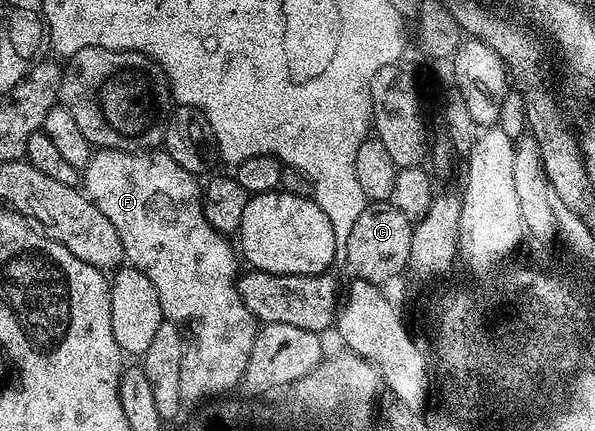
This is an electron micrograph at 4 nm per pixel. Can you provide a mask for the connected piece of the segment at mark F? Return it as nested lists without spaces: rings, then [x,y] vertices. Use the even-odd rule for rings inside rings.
[[[98,149],[94,153],[93,159],[85,166],[83,171],[83,190],[88,195],[90,201],[94,202],[100,212],[111,220],[111,224],[115,226],[115,232],[118,233],[121,246],[124,250],[124,257],[127,259],[128,265],[133,266],[139,272],[143,272],[143,276],[147,276],[147,280],[151,280],[151,284],[155,284],[155,292],[159,292],[159,304],[161,305],[161,313],[168,321],[180,324],[187,331],[187,338],[191,345],[188,347],[187,356],[183,360],[184,372],[181,373],[181,397],[186,403],[197,402],[202,400],[213,400],[216,394],[221,394],[224,390],[240,387],[241,378],[245,374],[249,357],[251,356],[252,342],[256,338],[259,326],[255,321],[253,313],[243,304],[243,300],[237,291],[237,280],[239,277],[239,269],[237,270],[237,258],[235,246],[233,246],[228,237],[213,229],[213,225],[205,218],[205,204],[203,201],[202,183],[197,183],[194,171],[185,170],[170,154],[165,153],[164,149],[156,150],[107,150]]]

